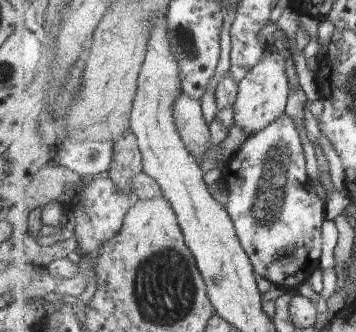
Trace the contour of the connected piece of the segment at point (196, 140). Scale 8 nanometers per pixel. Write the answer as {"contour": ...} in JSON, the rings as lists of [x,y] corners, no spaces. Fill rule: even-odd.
{"contour":[[[184,92],[176,105],[175,120],[191,154],[206,159],[204,156],[211,148],[211,132],[203,116],[201,102]]]}

